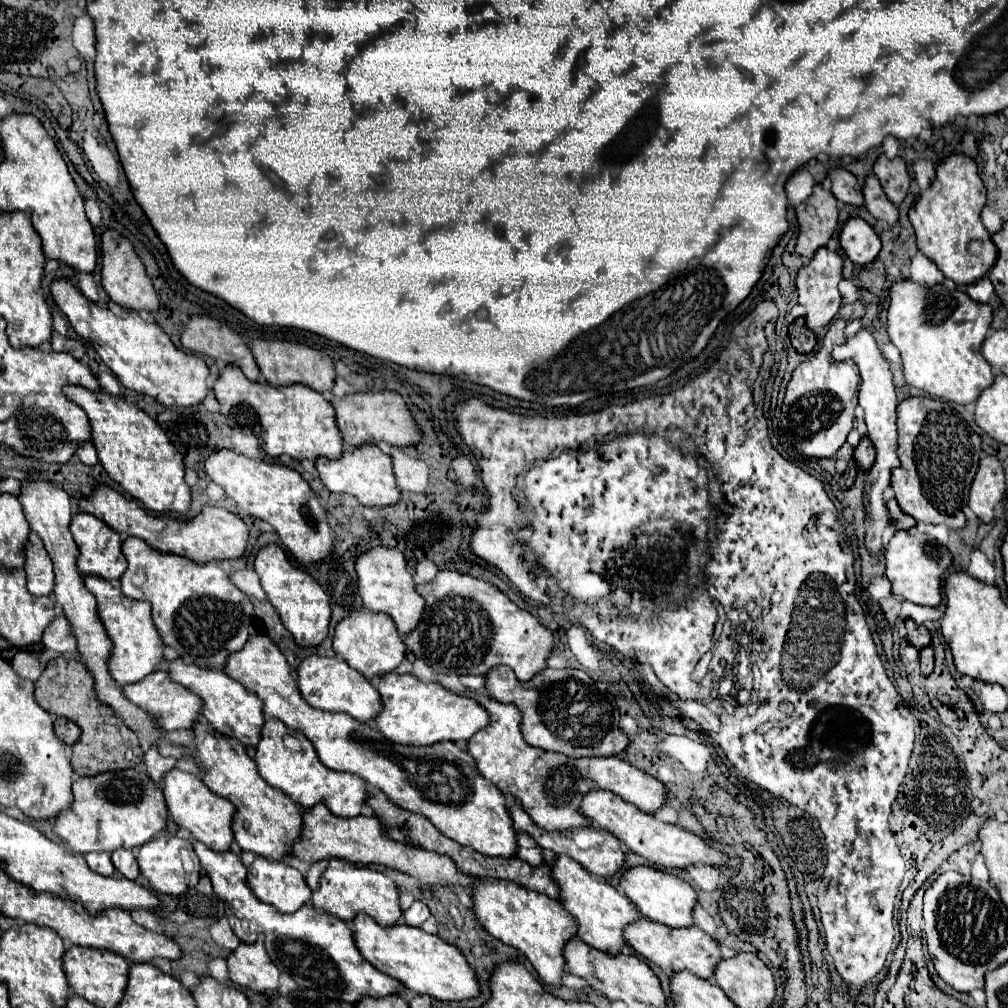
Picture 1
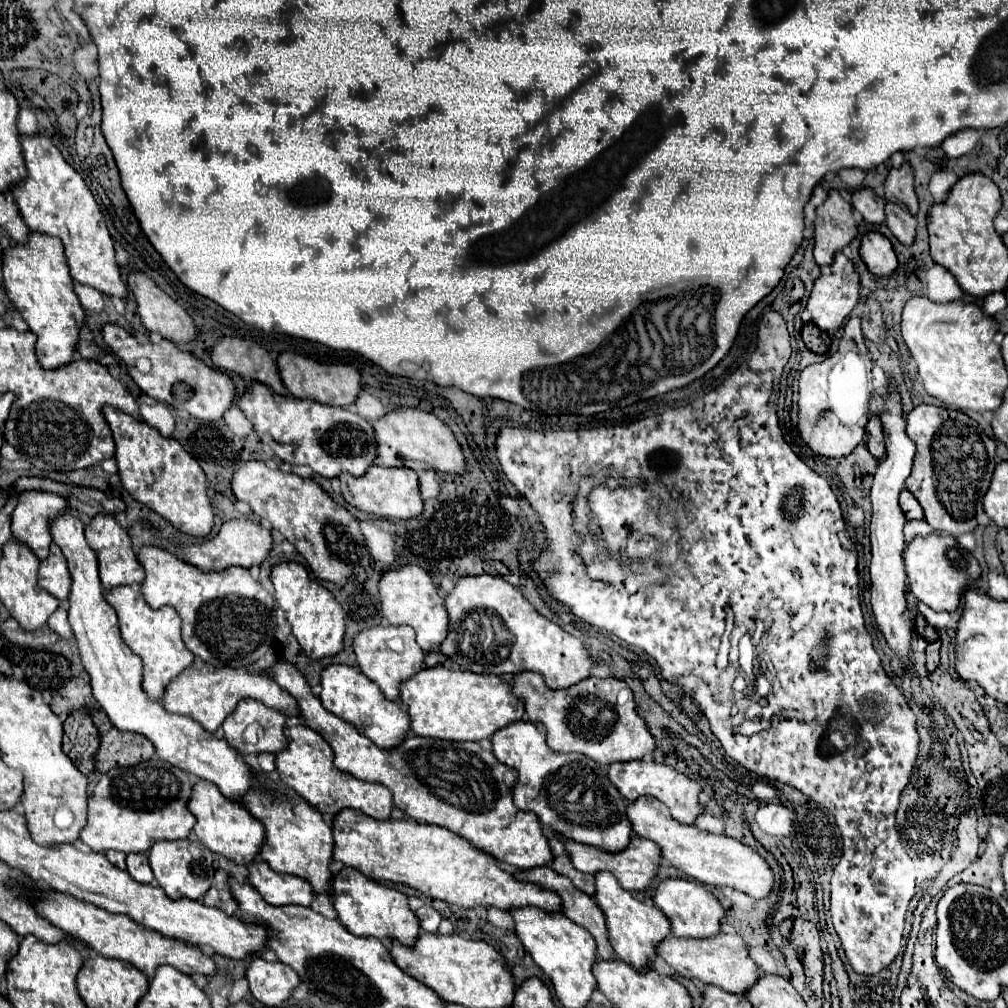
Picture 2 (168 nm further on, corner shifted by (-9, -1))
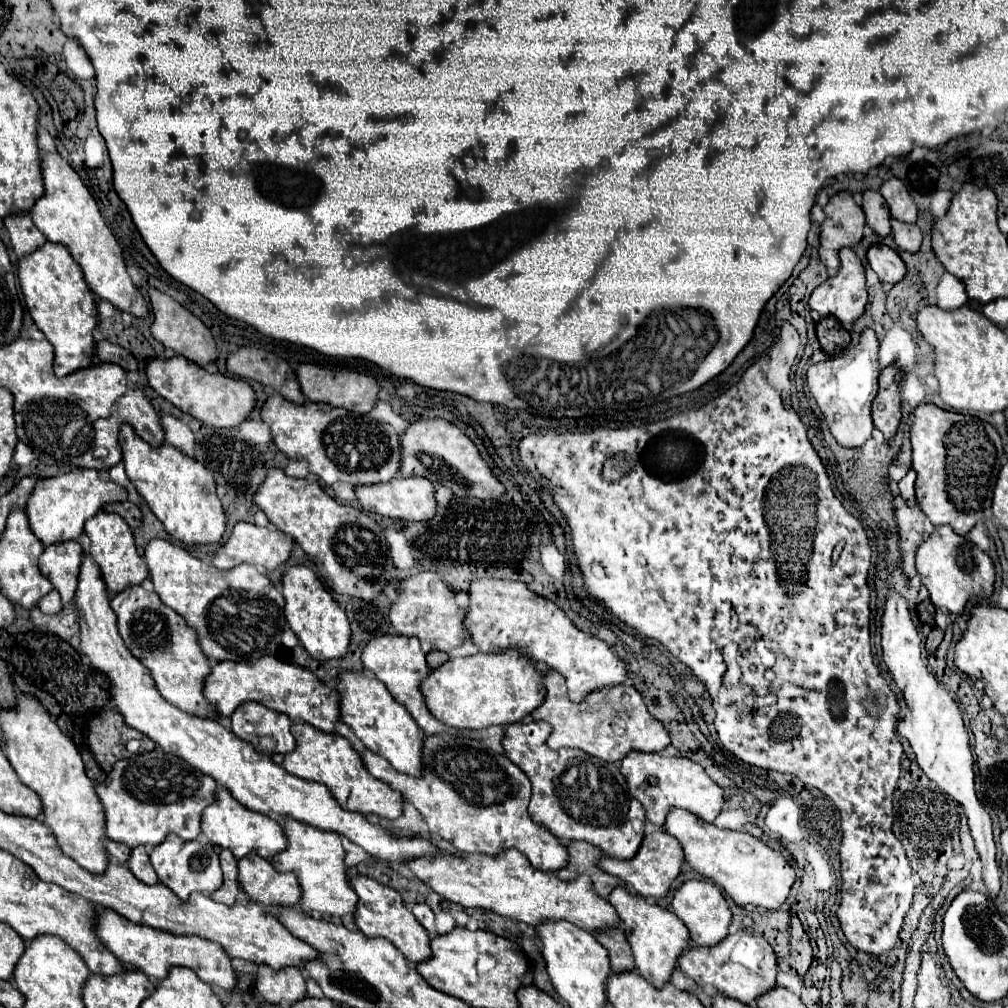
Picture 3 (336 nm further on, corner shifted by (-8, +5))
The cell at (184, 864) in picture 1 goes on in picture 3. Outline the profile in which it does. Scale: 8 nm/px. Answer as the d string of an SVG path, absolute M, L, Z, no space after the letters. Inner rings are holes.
M168 835L164 843L156 845L150 851L150 863L166 887L170 887L180 899L188 899L190 893L210 893L216 891L222 885L222 869L218 863L218 853L210 843L198 843L198 841L184 841L178 835Z

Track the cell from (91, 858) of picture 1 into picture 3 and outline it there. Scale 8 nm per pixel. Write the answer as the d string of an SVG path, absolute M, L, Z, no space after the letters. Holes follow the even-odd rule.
M108 841L108 845L106 845L106 851L108 851L108 855L114 859L114 861L118 861L118 863L126 863L128 861L128 857L130 857L130 847L126 847L126 845L122 845L122 843L114 843L114 841Z

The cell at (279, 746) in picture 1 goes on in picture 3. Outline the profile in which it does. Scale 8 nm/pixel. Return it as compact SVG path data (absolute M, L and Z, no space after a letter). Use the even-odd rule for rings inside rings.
M294 723L292 735L296 739L296 749L284 755L282 767L296 777L314 779L316 783L326 783L332 795L346 807L348 811L356 813L374 813L382 819L396 819L402 815L402 795L390 789L384 781L374 779L364 767L360 753L348 743L348 739L336 733L324 733L308 723Z

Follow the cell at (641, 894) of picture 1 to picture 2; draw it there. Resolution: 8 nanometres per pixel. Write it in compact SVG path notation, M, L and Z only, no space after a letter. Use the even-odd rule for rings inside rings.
M665 879L659 883L653 903L667 915L671 921L675 937L693 937L693 939L707 939L715 937L721 931L721 919L725 909L721 907L719 899L701 883L689 879Z

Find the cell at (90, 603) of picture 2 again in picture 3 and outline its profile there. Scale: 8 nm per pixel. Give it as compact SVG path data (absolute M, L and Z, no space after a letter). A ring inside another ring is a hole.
M84 553L82 567L78 575L78 589L76 589L76 609L80 617L80 647L82 653L90 659L90 665L100 671L110 681L110 699L118 713L122 715L124 723L140 733L148 735L154 743L158 743L166 753L174 753L180 759L186 759L192 767L198 767L204 775L210 775L220 787L226 787L238 803L244 807L258 811L270 817L294 817L302 823L312 827L334 831L348 837L352 843L360 845L364 851L378 859L404 863L414 857L430 857L436 855L436 847L422 837L416 839L398 839L390 835L382 825L370 823L362 813L352 813L342 809L330 791L306 779L298 779L290 775L284 767L274 765L272 759L264 753L258 753L250 743L238 739L230 729L214 719L204 719L198 715L190 715L174 705L170 705L154 687L154 679L134 655L122 643L122 637L116 627L116 615L110 607L110 597L106 585L102 583L102 573L90 553Z

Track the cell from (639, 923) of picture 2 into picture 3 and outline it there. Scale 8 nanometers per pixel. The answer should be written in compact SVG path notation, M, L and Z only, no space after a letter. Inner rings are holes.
M614 887L608 901L616 909L620 923L624 925L638 975L642 975L654 987L662 987L670 979L672 969L678 965L678 957L682 955L682 951L690 947L686 925L672 911L656 903L650 905L642 895L632 895L624 887Z

